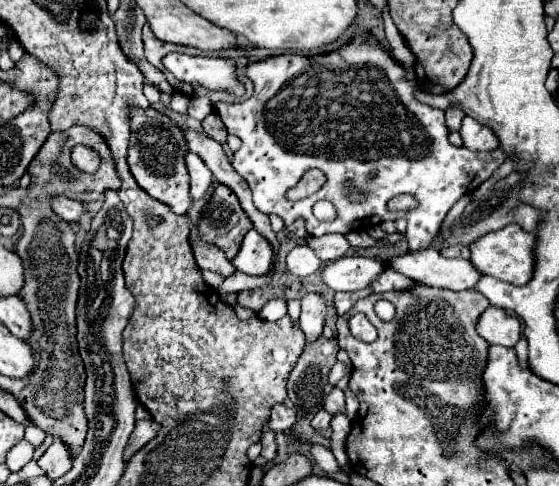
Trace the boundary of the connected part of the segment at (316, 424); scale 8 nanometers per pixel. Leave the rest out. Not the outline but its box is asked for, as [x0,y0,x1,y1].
[311,409,331,431]

